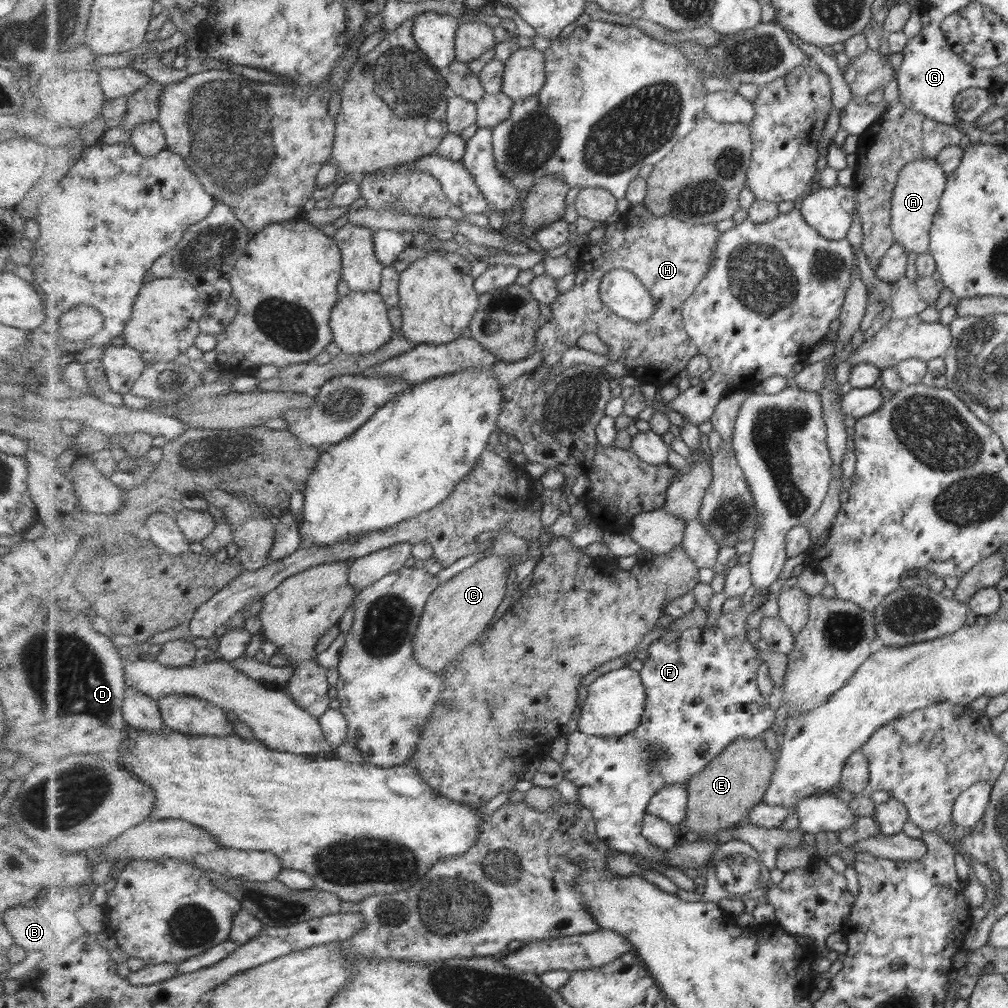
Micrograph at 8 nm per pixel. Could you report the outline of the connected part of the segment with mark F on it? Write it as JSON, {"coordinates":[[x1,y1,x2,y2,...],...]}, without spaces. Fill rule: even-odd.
{"coordinates":[[756,589,748,604,742,604,728,613,721,612,711,625,673,629,655,638,647,649,649,656,640,670,647,689,647,710,637,730,615,738,598,738,578,730,564,741,564,753,559,763,564,779,577,787,579,802,592,810,597,834,604,844,619,853,655,861,659,872,685,891,695,892,697,885,681,868,671,868,666,864,667,852,645,838,642,828,646,810,658,792,669,786,688,784,733,742,741,738,757,739,763,736,765,730,774,729,775,710,769,708,758,684,758,671,765,660,745,633,749,614,753,614,767,600,767,595,767,590]]}

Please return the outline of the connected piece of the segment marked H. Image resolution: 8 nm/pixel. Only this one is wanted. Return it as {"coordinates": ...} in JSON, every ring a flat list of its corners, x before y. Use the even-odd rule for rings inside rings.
{"coordinates":[[644,203,632,205,620,218,611,224,605,226,605,235,601,241,596,244,587,242,580,248,580,255,575,264,577,270,585,271,587,278,580,285,575,285,571,291,561,294,557,302,550,305,550,320,542,320,543,324,538,330,536,345,533,347,532,354,539,350,542,352,562,352,577,344,577,340,593,332,598,338,609,346,608,357,611,363,621,363,625,366,627,374,635,377,643,386,647,387,653,384,661,384,663,376,667,376,667,385,671,378,678,376,681,370,686,370,690,360,700,354,700,349,693,342,692,336,686,331,683,308,685,302,696,292,696,288,705,275,712,268,713,257,716,256,715,248,717,241,720,240,720,233,715,230,714,224,691,224,684,220,679,220,674,216,657,216,652,213],[615,269,624,269,633,272,647,290,653,294,653,301,657,305,657,314,649,320,643,322,633,322,628,318,623,318,613,313,601,299,599,293,601,282,607,272]]}

